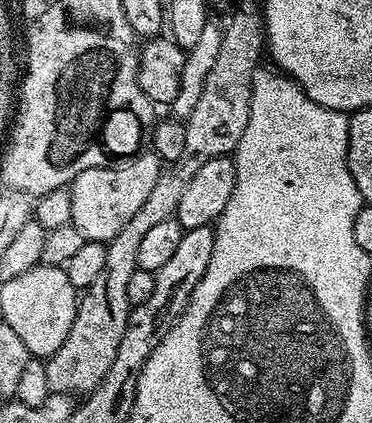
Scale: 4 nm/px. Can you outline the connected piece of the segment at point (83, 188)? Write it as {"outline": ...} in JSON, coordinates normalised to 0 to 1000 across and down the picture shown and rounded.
{"outline":[[[379,357],[317,390],[220,404],[220,414],[196,423],[188,440],[194,532],[220,546],[228,570],[301,570],[306,556],[317,556],[317,546],[328,546],[328,537],[360,518],[382,480],[392,480],[433,407],[435,383],[409,357]]]}

